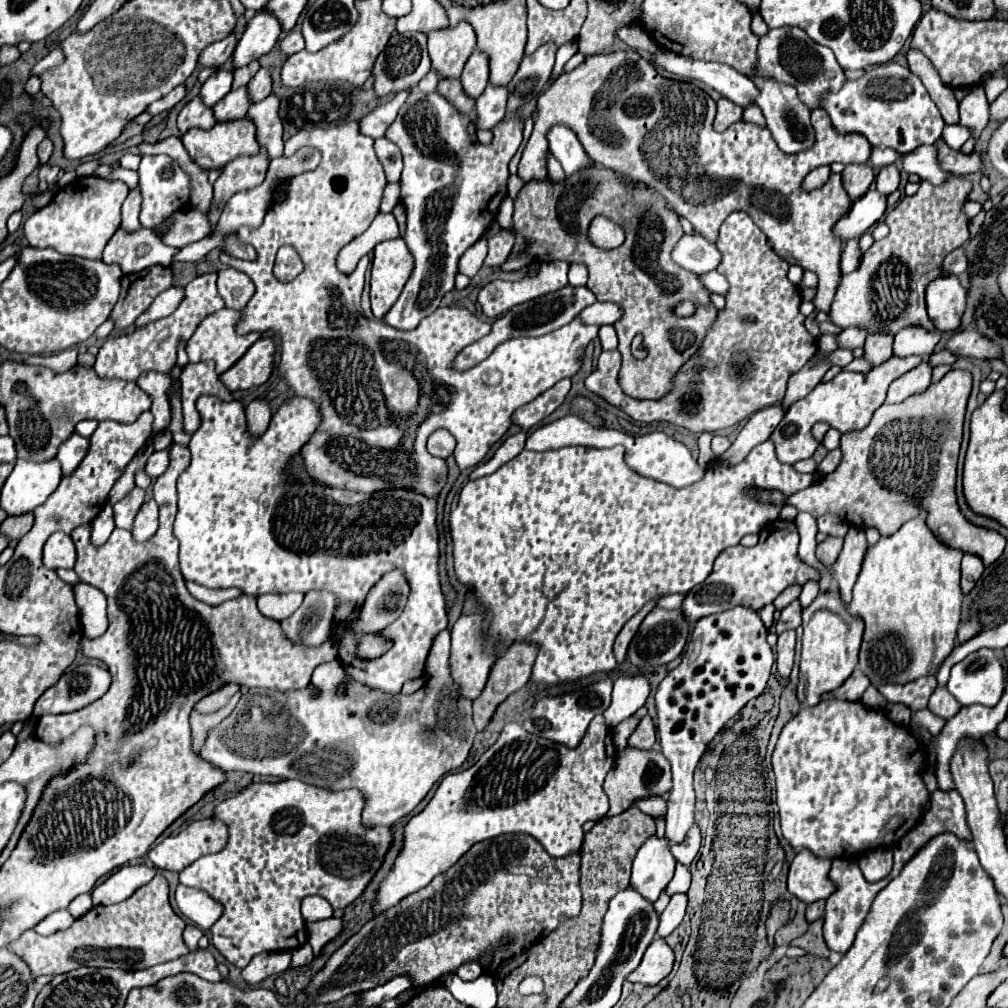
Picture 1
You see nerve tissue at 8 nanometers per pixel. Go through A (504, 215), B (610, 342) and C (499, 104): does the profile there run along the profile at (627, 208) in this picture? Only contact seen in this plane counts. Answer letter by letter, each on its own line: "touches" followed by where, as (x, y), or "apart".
A: touches (511, 215)
B: touches (616, 336)
C: apart

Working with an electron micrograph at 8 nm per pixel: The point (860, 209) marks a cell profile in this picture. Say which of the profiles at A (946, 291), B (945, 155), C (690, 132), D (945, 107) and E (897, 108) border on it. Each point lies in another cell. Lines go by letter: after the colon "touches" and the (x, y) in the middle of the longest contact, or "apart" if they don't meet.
A: apart
B: apart
C: touches (835, 224)
D: apart
E: apart

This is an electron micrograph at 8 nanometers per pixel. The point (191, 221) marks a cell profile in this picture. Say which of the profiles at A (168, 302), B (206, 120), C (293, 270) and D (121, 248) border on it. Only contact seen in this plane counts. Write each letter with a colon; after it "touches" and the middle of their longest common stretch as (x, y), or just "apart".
A: apart
B: apart
C: apart
D: touches (162, 241)

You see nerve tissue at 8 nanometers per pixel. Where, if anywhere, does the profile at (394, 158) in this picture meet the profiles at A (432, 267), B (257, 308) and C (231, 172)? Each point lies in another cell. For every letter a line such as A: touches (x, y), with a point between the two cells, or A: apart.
A: touches (400, 152)
B: touches (379, 161)
C: apart

